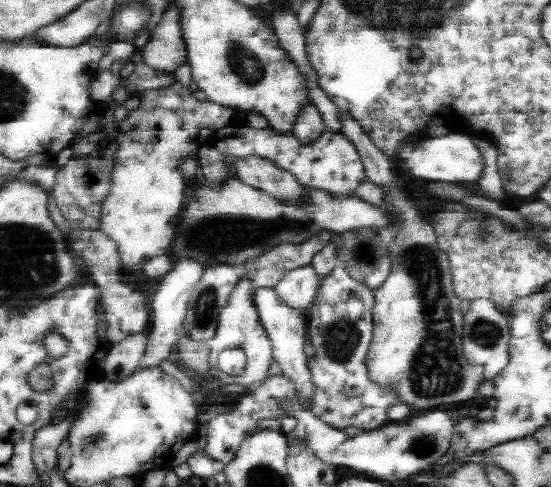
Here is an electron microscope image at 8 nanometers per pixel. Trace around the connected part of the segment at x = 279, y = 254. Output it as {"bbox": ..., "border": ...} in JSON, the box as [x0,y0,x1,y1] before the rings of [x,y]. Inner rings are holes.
{"bbox":[241,233,331,289],"border":[[[321,233],[300,245],[283,245],[273,248],[253,262],[247,262],[241,270],[253,279],[255,288],[273,289],[291,270],[310,265],[314,254],[329,244],[331,236]]]}

